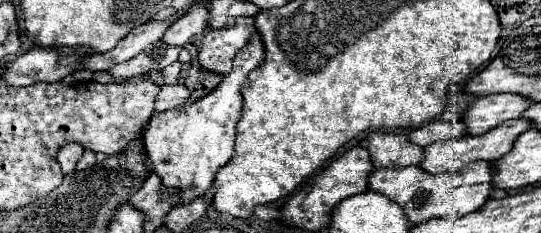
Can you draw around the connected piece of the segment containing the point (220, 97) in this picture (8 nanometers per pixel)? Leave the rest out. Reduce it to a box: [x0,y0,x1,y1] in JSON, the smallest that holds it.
[144,32,264,206]

